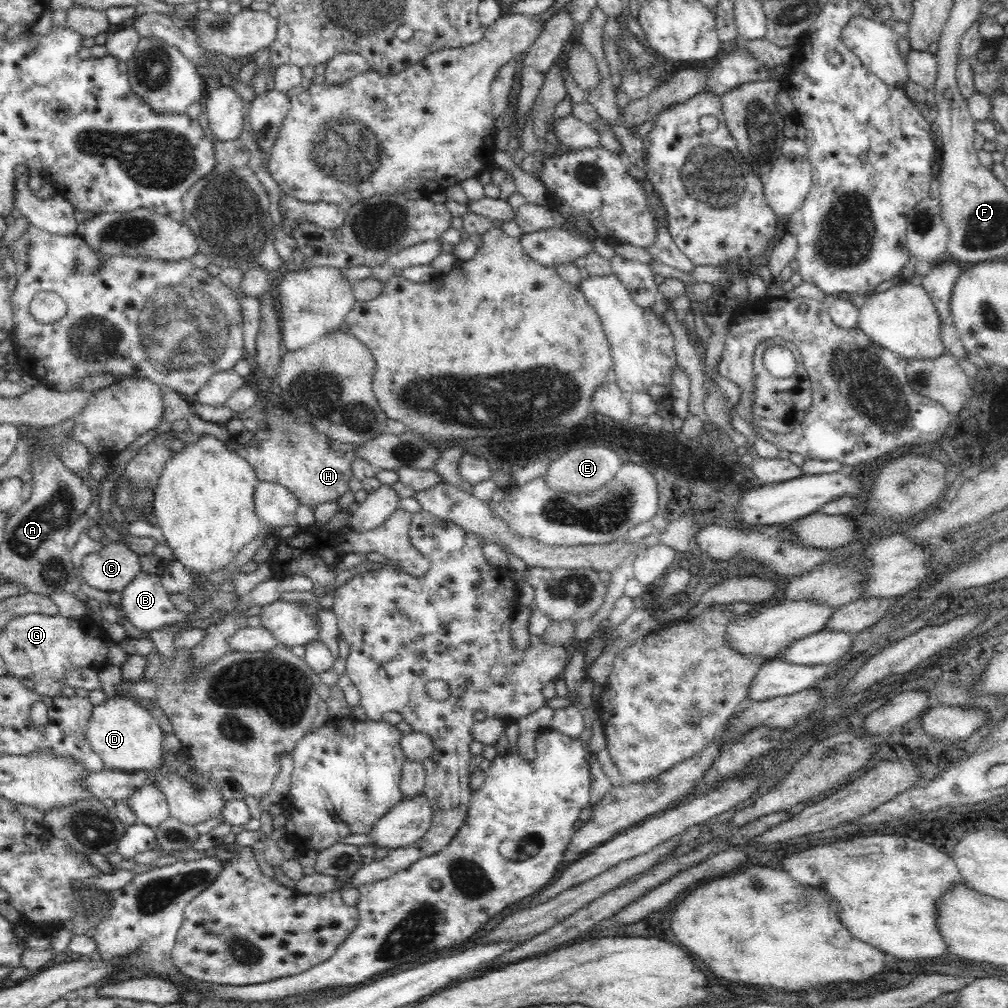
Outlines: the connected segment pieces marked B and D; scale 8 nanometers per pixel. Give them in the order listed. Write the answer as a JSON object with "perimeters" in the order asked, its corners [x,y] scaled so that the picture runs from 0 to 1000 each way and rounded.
{"perimeters":[[[[140,565],[123,581],[119,591],[126,615],[144,627],[188,613],[175,604],[155,568],[147,569]]],[[[117,688],[92,700],[85,730],[93,746],[99,749],[102,760],[127,767],[151,765],[160,758],[162,725],[147,703],[131,692]]]]}

